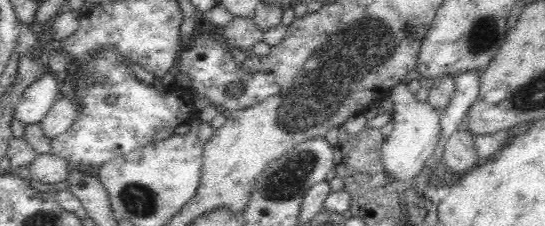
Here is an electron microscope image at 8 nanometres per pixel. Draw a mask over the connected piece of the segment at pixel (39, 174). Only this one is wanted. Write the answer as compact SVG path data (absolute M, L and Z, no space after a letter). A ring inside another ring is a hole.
M39 154L28 165L29 178L43 186L55 187L56 183L68 178L70 167L71 165L63 158L58 158L53 154Z

